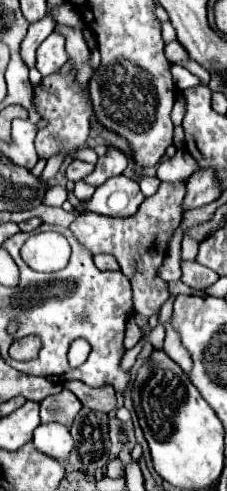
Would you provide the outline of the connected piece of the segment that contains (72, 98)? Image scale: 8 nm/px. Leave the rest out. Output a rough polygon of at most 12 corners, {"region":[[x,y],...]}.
{"region":[[71,74],[45,76],[33,106],[39,158],[87,144],[91,108]]}

